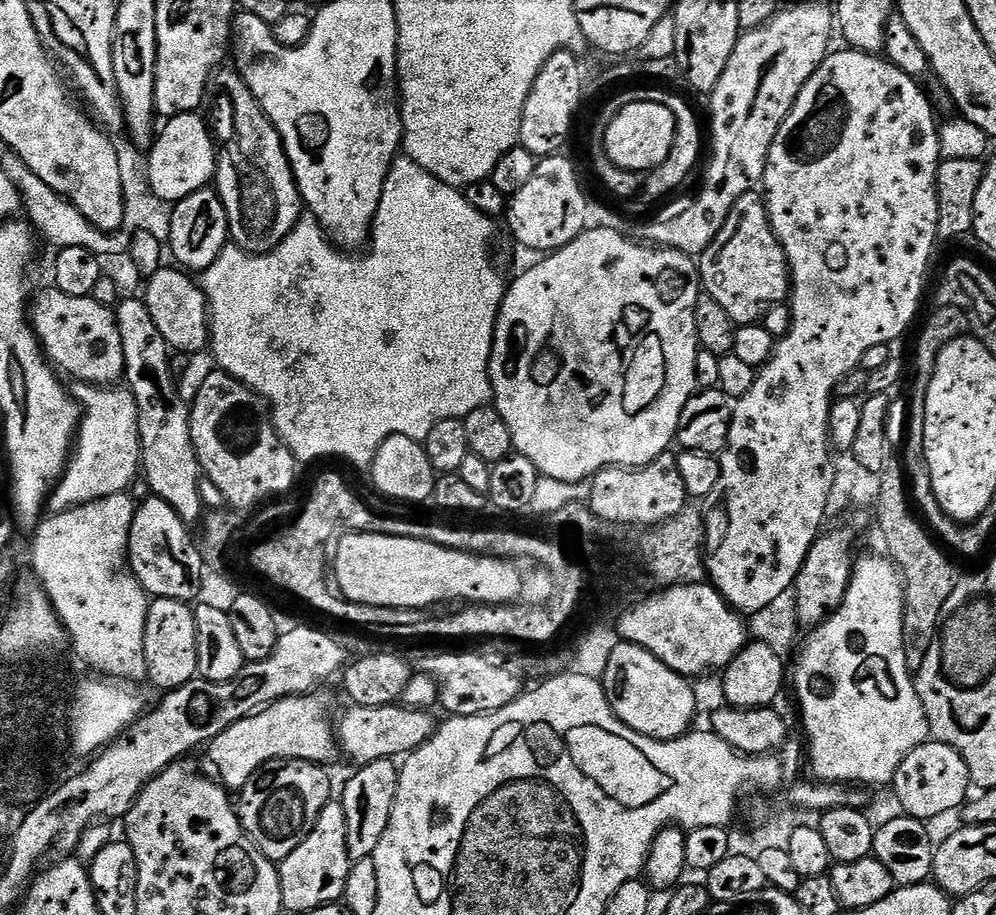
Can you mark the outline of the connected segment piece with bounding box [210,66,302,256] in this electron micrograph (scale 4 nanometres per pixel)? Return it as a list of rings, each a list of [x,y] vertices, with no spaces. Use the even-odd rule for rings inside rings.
[[[228,66],[221,67],[213,75],[210,84],[213,89],[225,92],[232,103],[232,116],[236,119],[236,148],[248,167],[234,169],[228,180],[218,185],[220,200],[226,206],[231,243],[253,252],[255,256],[273,252],[302,215],[300,191],[284,143],[239,72]]]

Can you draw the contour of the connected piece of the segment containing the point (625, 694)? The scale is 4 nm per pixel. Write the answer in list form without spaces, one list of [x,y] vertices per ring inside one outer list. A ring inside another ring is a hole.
[[[622,642],[610,654],[602,677],[604,693],[614,714],[630,730],[638,730],[646,738],[677,740],[688,735],[696,716],[696,692],[685,677],[666,666],[650,650],[637,644]]]

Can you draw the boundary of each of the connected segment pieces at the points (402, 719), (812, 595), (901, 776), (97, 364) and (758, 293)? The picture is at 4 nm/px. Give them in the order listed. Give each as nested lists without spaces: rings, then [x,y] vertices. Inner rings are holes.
[[[397,702],[390,706],[349,707],[349,712],[338,720],[338,748],[353,760],[353,765],[363,766],[375,760],[392,760],[407,757],[408,753],[424,745],[433,732],[437,731],[437,721],[432,721],[433,713],[422,708],[405,708]]]
[[[846,526],[827,529],[817,537],[808,551],[806,562],[796,576],[793,588],[797,594],[797,616],[799,623],[813,628],[832,615],[845,598],[854,567],[854,532]]]
[[[929,742],[918,746],[898,766],[890,785],[891,791],[896,791],[896,800],[900,803],[899,811],[905,816],[912,816],[916,820],[933,822],[939,816],[944,816],[947,812],[963,809],[970,793],[968,788],[973,787],[970,778],[970,770],[958,754],[945,744]]]
[[[48,286],[45,292],[40,292],[37,296],[35,293],[31,297],[30,323],[45,356],[65,377],[73,376],[73,381],[97,386],[116,386],[124,380],[122,334],[118,330],[116,313],[113,309],[102,306],[102,302],[98,302],[93,296],[71,296],[62,294],[62,290],[55,286]]]
[[[759,191],[742,194],[742,198],[734,202],[734,210],[730,210],[726,222],[722,222],[718,238],[714,238],[698,258],[698,271],[703,291],[712,296],[738,326],[757,323],[767,305],[782,304],[789,299],[788,259],[768,221],[768,208]]]

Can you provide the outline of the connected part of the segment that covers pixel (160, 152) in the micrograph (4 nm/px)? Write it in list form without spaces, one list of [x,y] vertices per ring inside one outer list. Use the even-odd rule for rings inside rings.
[[[199,111],[167,117],[164,129],[150,145],[147,153],[149,186],[160,199],[175,202],[209,187],[216,172],[216,144],[208,133],[208,124]]]

